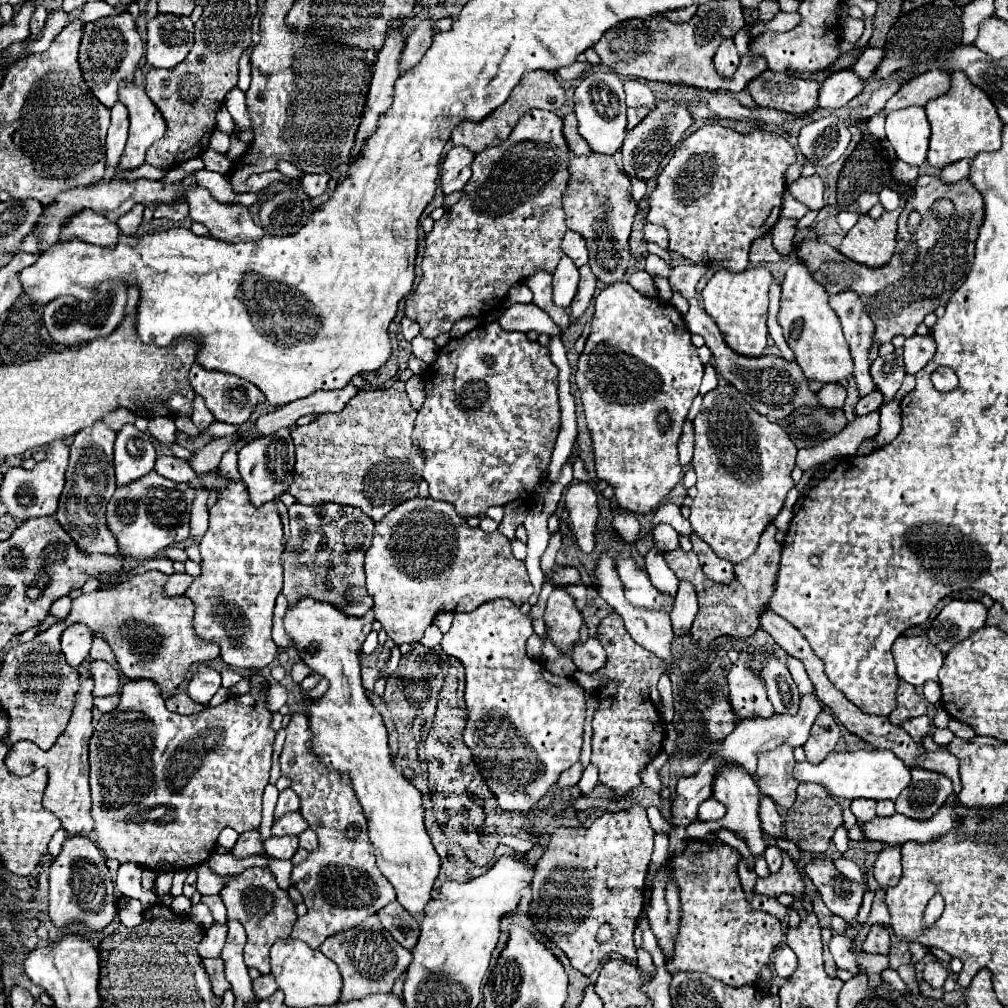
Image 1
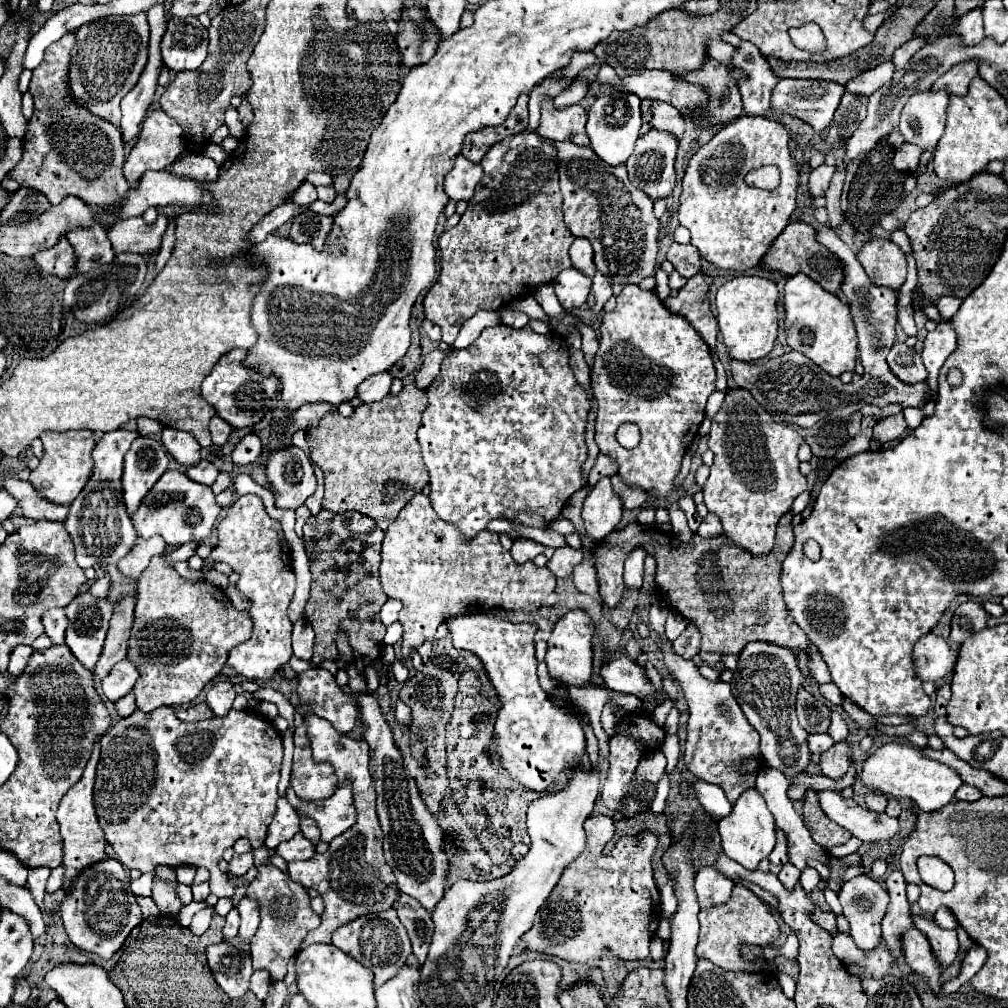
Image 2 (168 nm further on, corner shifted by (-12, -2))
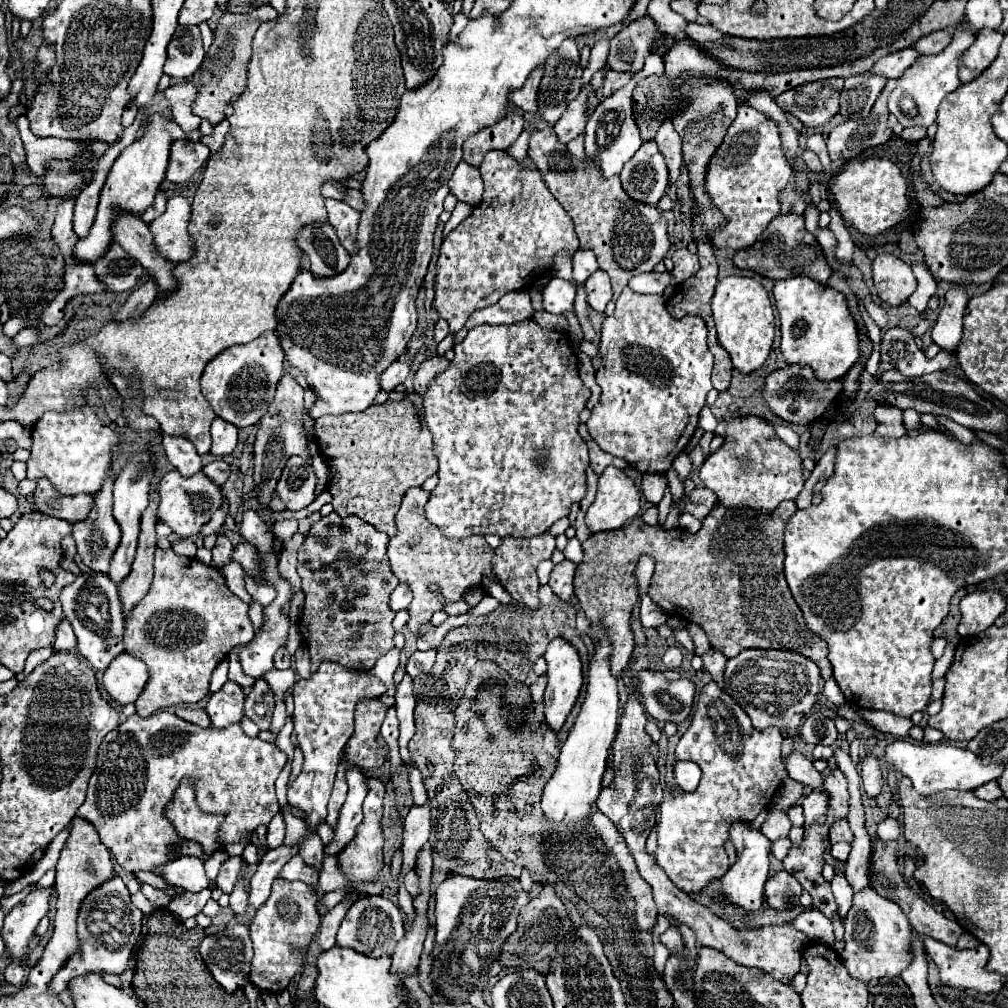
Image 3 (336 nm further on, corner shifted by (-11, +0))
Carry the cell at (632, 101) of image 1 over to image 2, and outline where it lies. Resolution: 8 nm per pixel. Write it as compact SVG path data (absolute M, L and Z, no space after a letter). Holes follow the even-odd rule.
M653 99L651 101L651 113L653 113L653 127L655 129L671 131L677 139L681 139L681 135L683 135L683 117L671 103Z

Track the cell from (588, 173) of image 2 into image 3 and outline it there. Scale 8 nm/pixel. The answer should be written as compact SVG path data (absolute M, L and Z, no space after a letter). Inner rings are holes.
M552 127L534 131L528 143L528 157L538 165L550 193L572 217L580 249L594 251L600 269L610 275L614 289L612 301L616 301L634 275L652 271L666 257L670 249L666 219L656 207L630 199L618 177L604 179L590 159L582 163L568 151L562 151L562 143L558 143Z

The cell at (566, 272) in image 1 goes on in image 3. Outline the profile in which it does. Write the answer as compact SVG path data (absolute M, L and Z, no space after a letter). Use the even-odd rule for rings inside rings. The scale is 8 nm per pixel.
M552 277L550 283L542 289L542 309L554 315L562 315L572 311L576 297L576 287L568 281Z

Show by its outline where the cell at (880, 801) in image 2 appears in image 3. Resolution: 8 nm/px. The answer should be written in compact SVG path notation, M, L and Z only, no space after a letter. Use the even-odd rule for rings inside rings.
M868 753L862 763L860 763L860 777L862 777L862 787L868 797L876 797L884 785L884 775L880 761L874 757L874 753Z

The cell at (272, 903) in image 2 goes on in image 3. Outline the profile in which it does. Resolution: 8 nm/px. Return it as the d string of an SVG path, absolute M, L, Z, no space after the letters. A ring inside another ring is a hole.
M276 879L272 885L270 899L256 911L256 917L250 923L252 931L252 943L254 943L254 959L250 967L250 981L266 993L280 993L288 987L292 977L304 971L306 959L298 961L294 957L292 947L302 949L302 953L308 951L310 941L318 933L320 915L316 911L318 895L312 887L308 887L302 881L284 881Z

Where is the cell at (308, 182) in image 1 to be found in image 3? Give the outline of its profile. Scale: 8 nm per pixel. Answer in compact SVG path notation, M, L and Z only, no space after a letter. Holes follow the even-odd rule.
M326 199L326 209L328 209L328 221L334 227L340 243L350 255L354 255L358 251L356 231L358 231L360 211L352 209L346 201L336 201L336 199Z

